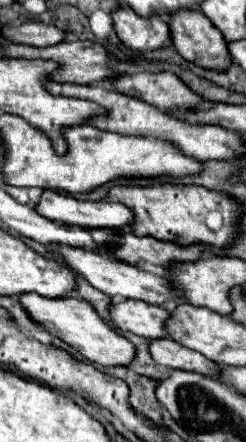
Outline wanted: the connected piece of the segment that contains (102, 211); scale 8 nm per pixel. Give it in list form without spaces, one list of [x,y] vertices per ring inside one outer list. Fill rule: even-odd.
[[[48,188],[42,190],[34,210],[48,220],[80,228],[122,228],[132,224],[132,212],[120,202],[76,200]]]

